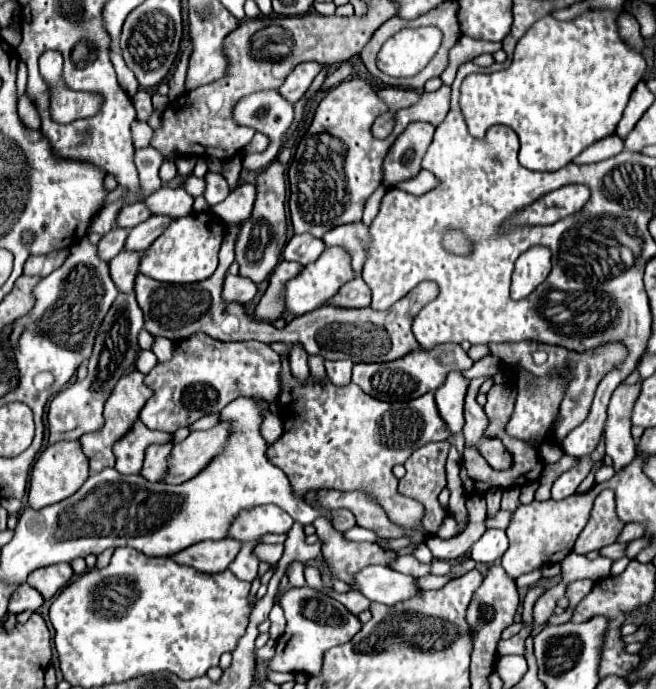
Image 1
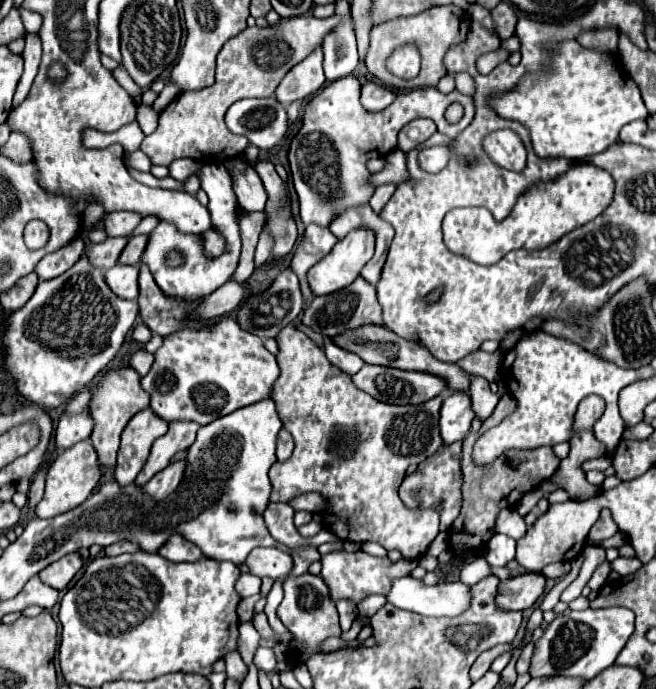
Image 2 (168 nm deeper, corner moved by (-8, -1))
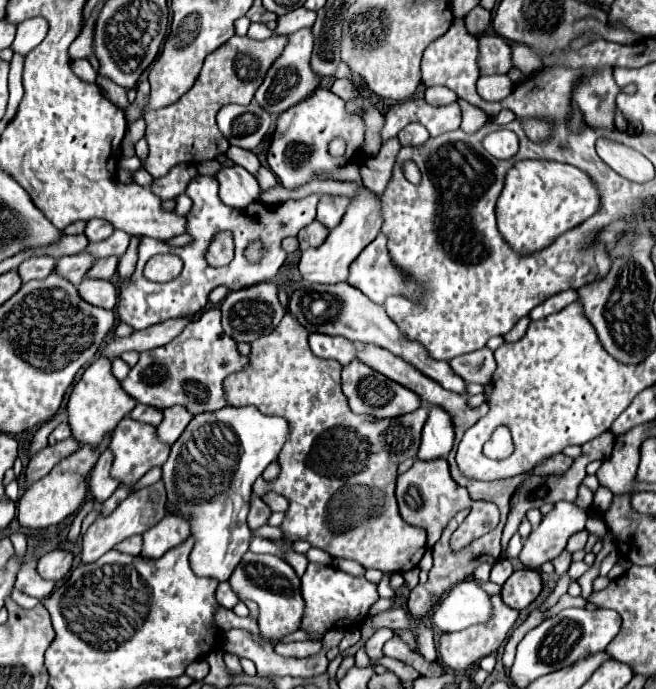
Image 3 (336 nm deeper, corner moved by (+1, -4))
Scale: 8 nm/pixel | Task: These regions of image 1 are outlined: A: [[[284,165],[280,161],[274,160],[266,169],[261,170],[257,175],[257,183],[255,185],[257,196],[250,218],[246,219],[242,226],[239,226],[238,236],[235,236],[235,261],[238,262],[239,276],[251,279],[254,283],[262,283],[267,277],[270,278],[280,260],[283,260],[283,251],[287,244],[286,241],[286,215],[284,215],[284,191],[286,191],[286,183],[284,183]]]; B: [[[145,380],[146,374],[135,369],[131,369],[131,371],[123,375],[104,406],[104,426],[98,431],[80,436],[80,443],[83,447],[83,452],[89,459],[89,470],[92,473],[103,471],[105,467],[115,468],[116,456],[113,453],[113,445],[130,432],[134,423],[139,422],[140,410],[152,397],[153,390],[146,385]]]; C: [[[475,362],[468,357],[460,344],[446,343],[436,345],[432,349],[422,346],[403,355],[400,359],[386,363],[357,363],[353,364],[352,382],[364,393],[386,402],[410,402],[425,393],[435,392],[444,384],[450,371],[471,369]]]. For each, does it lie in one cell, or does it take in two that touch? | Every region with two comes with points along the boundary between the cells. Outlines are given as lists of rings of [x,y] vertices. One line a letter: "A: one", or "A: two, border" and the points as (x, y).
A: one
B: one
C: one

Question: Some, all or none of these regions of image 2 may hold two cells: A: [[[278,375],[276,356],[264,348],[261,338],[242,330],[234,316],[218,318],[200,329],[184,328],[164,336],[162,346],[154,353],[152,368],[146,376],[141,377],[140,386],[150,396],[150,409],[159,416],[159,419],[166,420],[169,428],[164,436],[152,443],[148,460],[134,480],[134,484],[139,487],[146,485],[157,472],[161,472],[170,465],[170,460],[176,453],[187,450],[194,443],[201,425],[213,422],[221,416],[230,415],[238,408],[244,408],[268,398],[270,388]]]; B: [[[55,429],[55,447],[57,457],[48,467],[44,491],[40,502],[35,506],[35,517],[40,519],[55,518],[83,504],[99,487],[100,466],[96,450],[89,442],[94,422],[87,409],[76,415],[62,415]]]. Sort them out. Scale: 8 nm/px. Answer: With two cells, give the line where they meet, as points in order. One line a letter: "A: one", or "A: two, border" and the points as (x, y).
A: two, border (168, 422), (175, 419), (187, 419), (200, 425)
B: two, border (88, 439), (78, 441), (58, 452)

